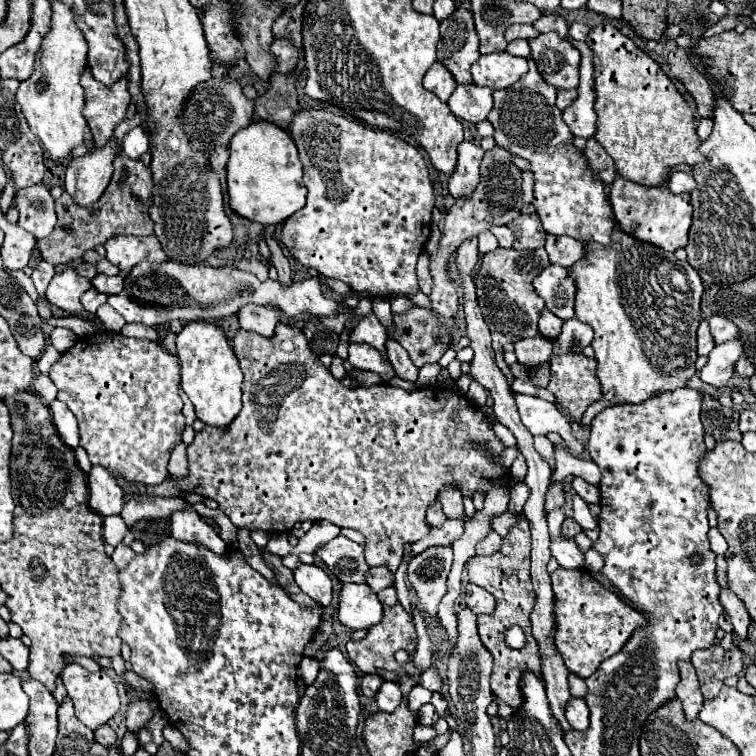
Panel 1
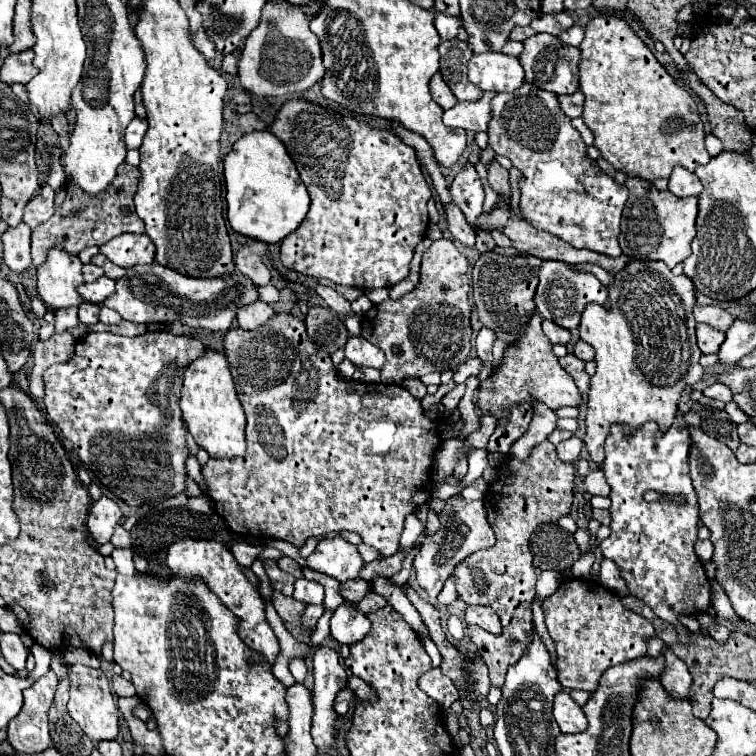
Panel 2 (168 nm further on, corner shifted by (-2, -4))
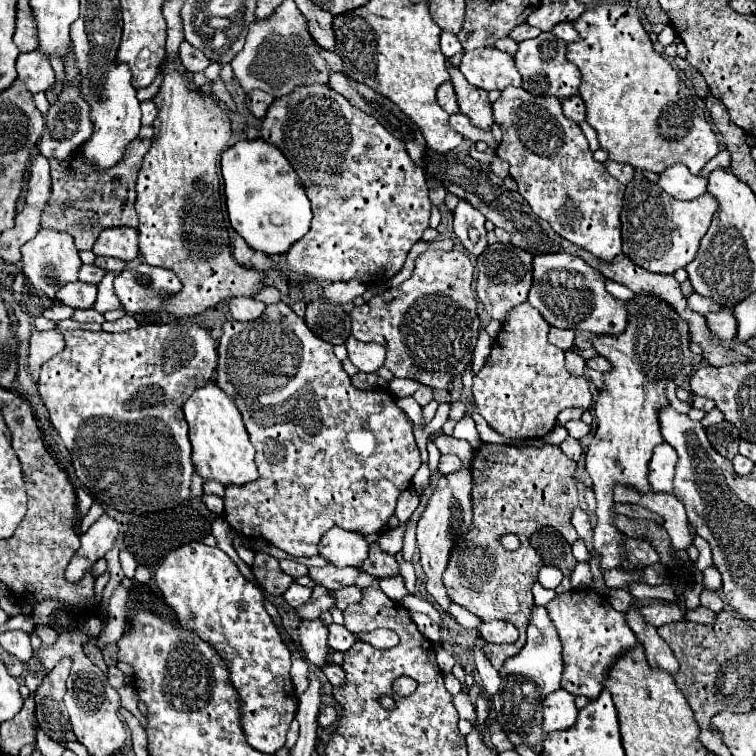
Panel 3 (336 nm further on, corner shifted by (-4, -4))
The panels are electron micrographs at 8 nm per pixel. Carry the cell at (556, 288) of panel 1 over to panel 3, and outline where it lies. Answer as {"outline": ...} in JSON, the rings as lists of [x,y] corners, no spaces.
{"outline":[[[541,254],[533,258],[533,286],[529,304],[555,328],[585,330],[591,334],[619,334],[627,324],[627,310],[621,300],[605,290],[605,276],[571,254]]]}

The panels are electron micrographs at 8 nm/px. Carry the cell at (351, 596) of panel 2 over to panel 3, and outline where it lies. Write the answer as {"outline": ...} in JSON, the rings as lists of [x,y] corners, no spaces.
{"outline":[[[315,586],[313,594],[311,594],[311,600],[307,604],[303,604],[303,608],[297,610],[297,616],[301,620],[315,620],[321,612],[329,610],[333,604],[335,604],[333,592],[325,586]]]}

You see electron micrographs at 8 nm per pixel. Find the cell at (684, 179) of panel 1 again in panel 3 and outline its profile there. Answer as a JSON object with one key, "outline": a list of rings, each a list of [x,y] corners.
{"outline":[[[677,164],[659,176],[659,186],[677,200],[693,200],[705,192],[707,180],[691,174],[683,164]]]}

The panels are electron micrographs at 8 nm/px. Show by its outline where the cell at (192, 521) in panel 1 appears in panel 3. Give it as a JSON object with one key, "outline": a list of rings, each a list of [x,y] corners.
{"outline":[[[189,542],[171,550],[155,572],[155,584],[165,596],[165,602],[175,610],[175,616],[185,628],[195,628],[231,668],[231,682],[235,684],[241,700],[241,724],[251,746],[265,754],[275,754],[285,744],[285,736],[297,710],[297,696],[289,676],[291,654],[283,644],[271,616],[263,606],[263,592],[251,584],[237,568],[237,564],[219,548],[211,548],[203,542]]]}

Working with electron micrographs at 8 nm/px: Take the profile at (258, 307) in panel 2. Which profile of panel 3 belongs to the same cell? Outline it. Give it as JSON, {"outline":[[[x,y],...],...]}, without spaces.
{"outline":[[[231,298],[229,302],[229,312],[233,316],[233,320],[239,320],[239,322],[249,322],[249,320],[257,320],[265,310],[265,304],[263,302],[257,302],[253,298]]]}

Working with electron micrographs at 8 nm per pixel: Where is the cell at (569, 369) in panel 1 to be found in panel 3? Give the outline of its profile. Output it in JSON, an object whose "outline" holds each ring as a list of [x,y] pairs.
{"outline":[[[567,350],[567,352],[565,352],[565,362],[567,362],[565,366],[567,366],[567,370],[569,370],[571,374],[583,376],[583,372],[585,372],[585,360],[583,360],[579,354]]]}

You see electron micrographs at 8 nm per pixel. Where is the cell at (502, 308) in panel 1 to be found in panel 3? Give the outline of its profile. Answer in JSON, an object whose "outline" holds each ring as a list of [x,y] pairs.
{"outline":[[[499,242],[487,246],[483,250],[483,254],[477,256],[477,272],[479,272],[477,296],[493,320],[505,322],[509,312],[527,300],[527,294],[531,288],[531,278],[533,278],[531,260],[533,260],[533,256],[529,252],[519,250],[513,244],[499,244]]]}

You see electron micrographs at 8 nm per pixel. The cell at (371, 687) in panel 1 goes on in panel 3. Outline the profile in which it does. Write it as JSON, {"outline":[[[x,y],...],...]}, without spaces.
{"outline":[[[325,706],[321,712],[319,712],[319,726],[331,726],[335,720],[337,720],[337,710],[333,706]]]}

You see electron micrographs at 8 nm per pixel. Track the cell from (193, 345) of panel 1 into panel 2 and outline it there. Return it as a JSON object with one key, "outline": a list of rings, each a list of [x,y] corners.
{"outline":[[[213,350],[193,360],[185,372],[181,388],[181,410],[187,430],[199,448],[211,458],[237,458],[245,454],[245,412],[237,398],[227,358]]]}

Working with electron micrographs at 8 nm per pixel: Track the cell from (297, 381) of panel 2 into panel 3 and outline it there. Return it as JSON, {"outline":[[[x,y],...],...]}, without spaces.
{"outline":[[[279,302],[273,306],[267,306],[263,316],[259,320],[253,322],[235,322],[229,320],[223,324],[223,336],[219,340],[219,364],[217,364],[217,384],[229,394],[229,398],[237,404],[245,428],[249,432],[249,438],[257,450],[255,454],[255,464],[259,470],[259,478],[249,482],[249,484],[229,484],[225,486],[225,512],[223,518],[229,522],[229,526],[241,534],[241,536],[249,536],[249,538],[265,538],[267,542],[271,542],[273,546],[281,548],[283,552],[287,552],[289,556],[317,556],[319,550],[319,542],[323,538],[323,534],[327,530],[331,530],[333,526],[339,526],[343,530],[351,530],[351,532],[361,532],[361,534],[379,534],[389,518],[395,514],[395,506],[397,500],[401,496],[401,492],[409,490],[415,472],[421,466],[421,458],[419,458],[419,448],[415,444],[415,436],[413,436],[413,422],[407,416],[407,412],[403,408],[397,406],[397,398],[391,396],[389,390],[379,388],[379,390],[359,390],[351,384],[351,378],[347,376],[347,372],[343,370],[341,362],[337,360],[337,356],[333,354],[333,346],[319,340],[305,324],[303,318],[299,318],[287,304]]]}

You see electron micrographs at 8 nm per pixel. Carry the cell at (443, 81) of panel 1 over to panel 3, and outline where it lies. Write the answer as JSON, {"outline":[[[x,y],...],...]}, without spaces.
{"outline":[[[443,82],[443,84],[437,88],[437,100],[439,100],[439,106],[443,106],[449,114],[457,114],[457,112],[459,112],[457,98],[455,98],[455,92],[453,92],[451,82]]]}

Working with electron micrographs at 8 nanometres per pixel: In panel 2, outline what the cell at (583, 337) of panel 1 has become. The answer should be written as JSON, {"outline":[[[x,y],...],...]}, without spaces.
{"outline":[[[579,340],[579,342],[575,344],[575,348],[573,348],[573,354],[575,354],[577,358],[581,358],[583,362],[589,362],[589,360],[593,360],[593,358],[595,358],[593,346],[589,346],[589,344],[587,344],[587,342],[583,342],[583,340]]]}

